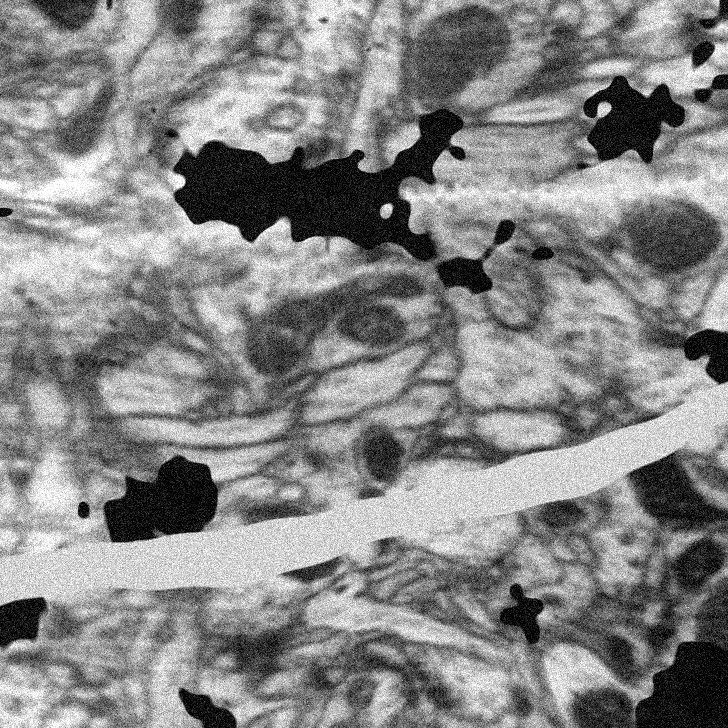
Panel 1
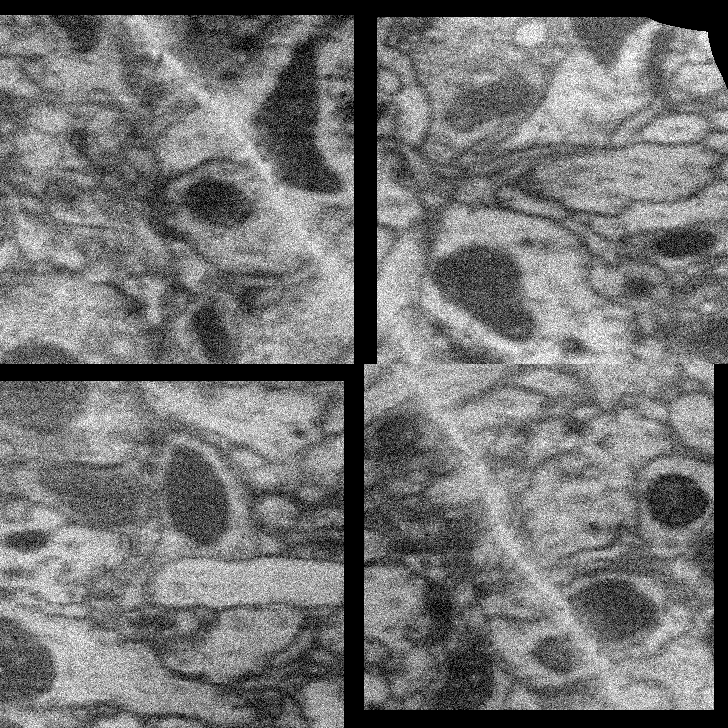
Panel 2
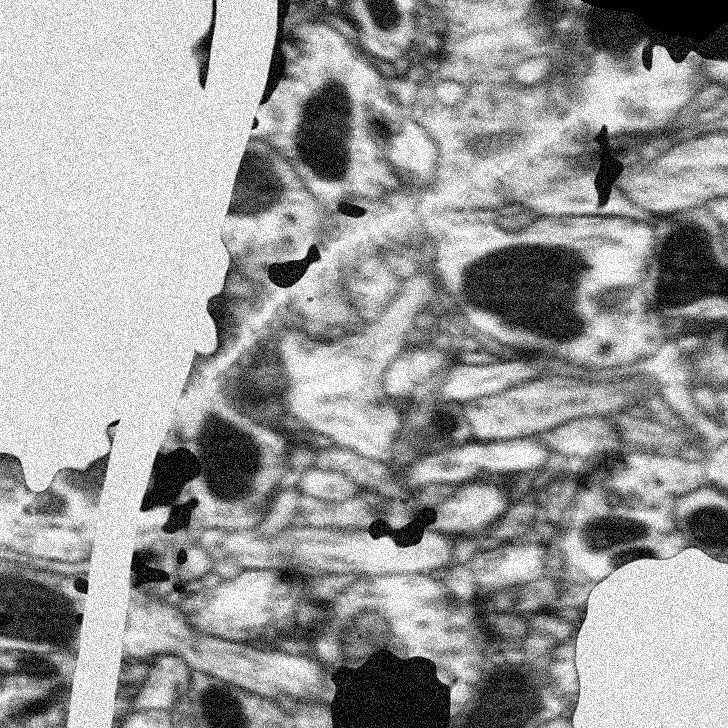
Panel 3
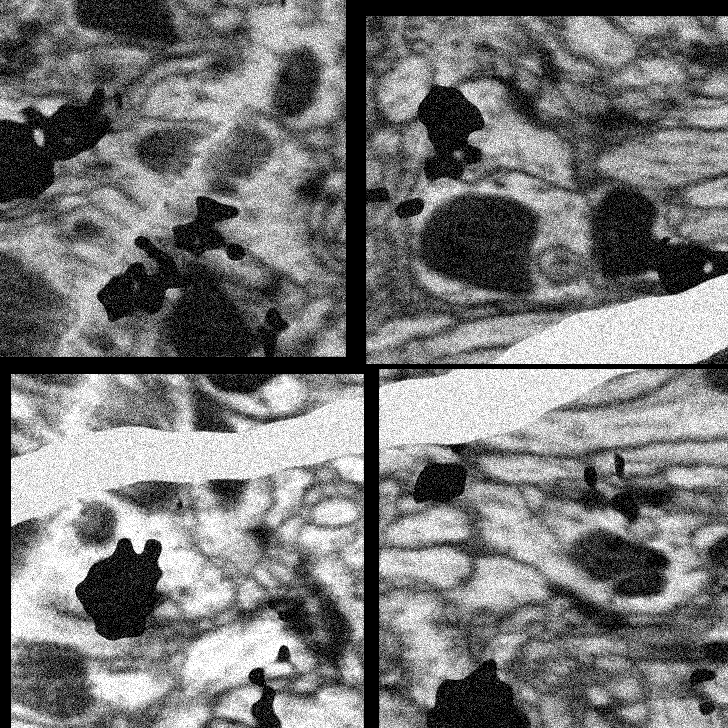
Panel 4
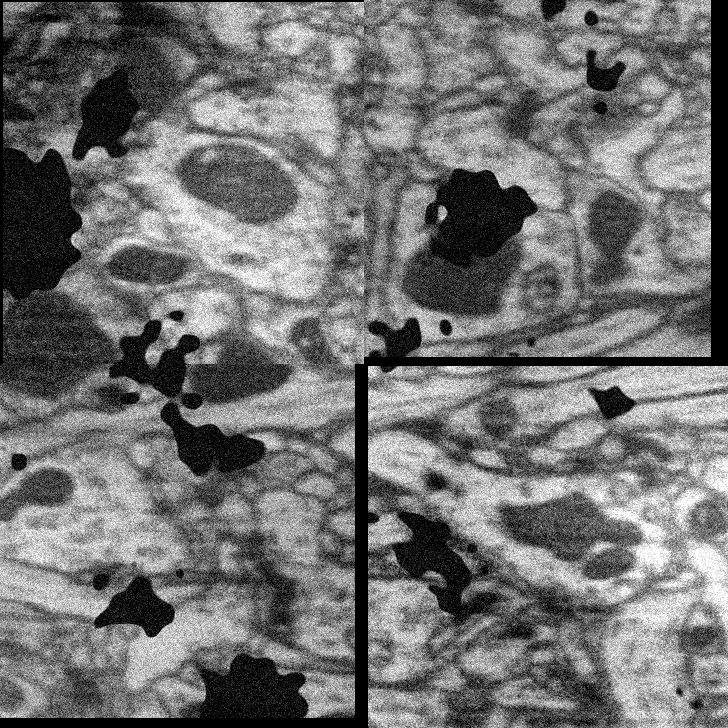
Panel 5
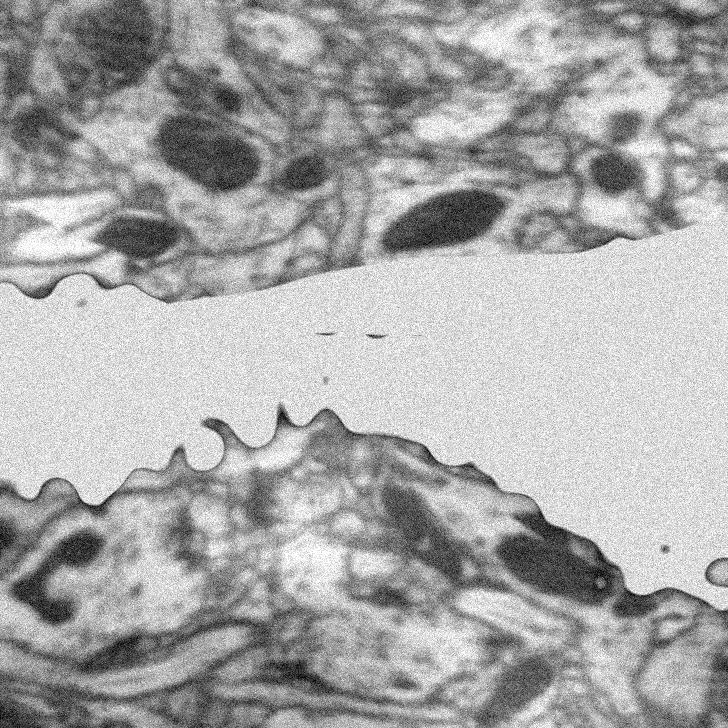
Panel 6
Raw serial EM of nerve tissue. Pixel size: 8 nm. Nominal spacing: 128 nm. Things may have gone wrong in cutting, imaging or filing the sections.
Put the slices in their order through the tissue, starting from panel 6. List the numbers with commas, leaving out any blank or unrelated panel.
6, 5, 4, 3, 2, 1

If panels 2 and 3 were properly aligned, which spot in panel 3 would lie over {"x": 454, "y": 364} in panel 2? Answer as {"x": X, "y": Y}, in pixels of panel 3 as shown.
{"x": 510, "y": 394}

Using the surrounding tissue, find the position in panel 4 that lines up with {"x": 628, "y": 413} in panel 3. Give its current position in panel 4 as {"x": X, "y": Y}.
{"x": 627, "y": 447}

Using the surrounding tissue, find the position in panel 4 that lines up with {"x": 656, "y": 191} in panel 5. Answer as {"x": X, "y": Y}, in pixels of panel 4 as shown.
{"x": 672, "y": 183}

